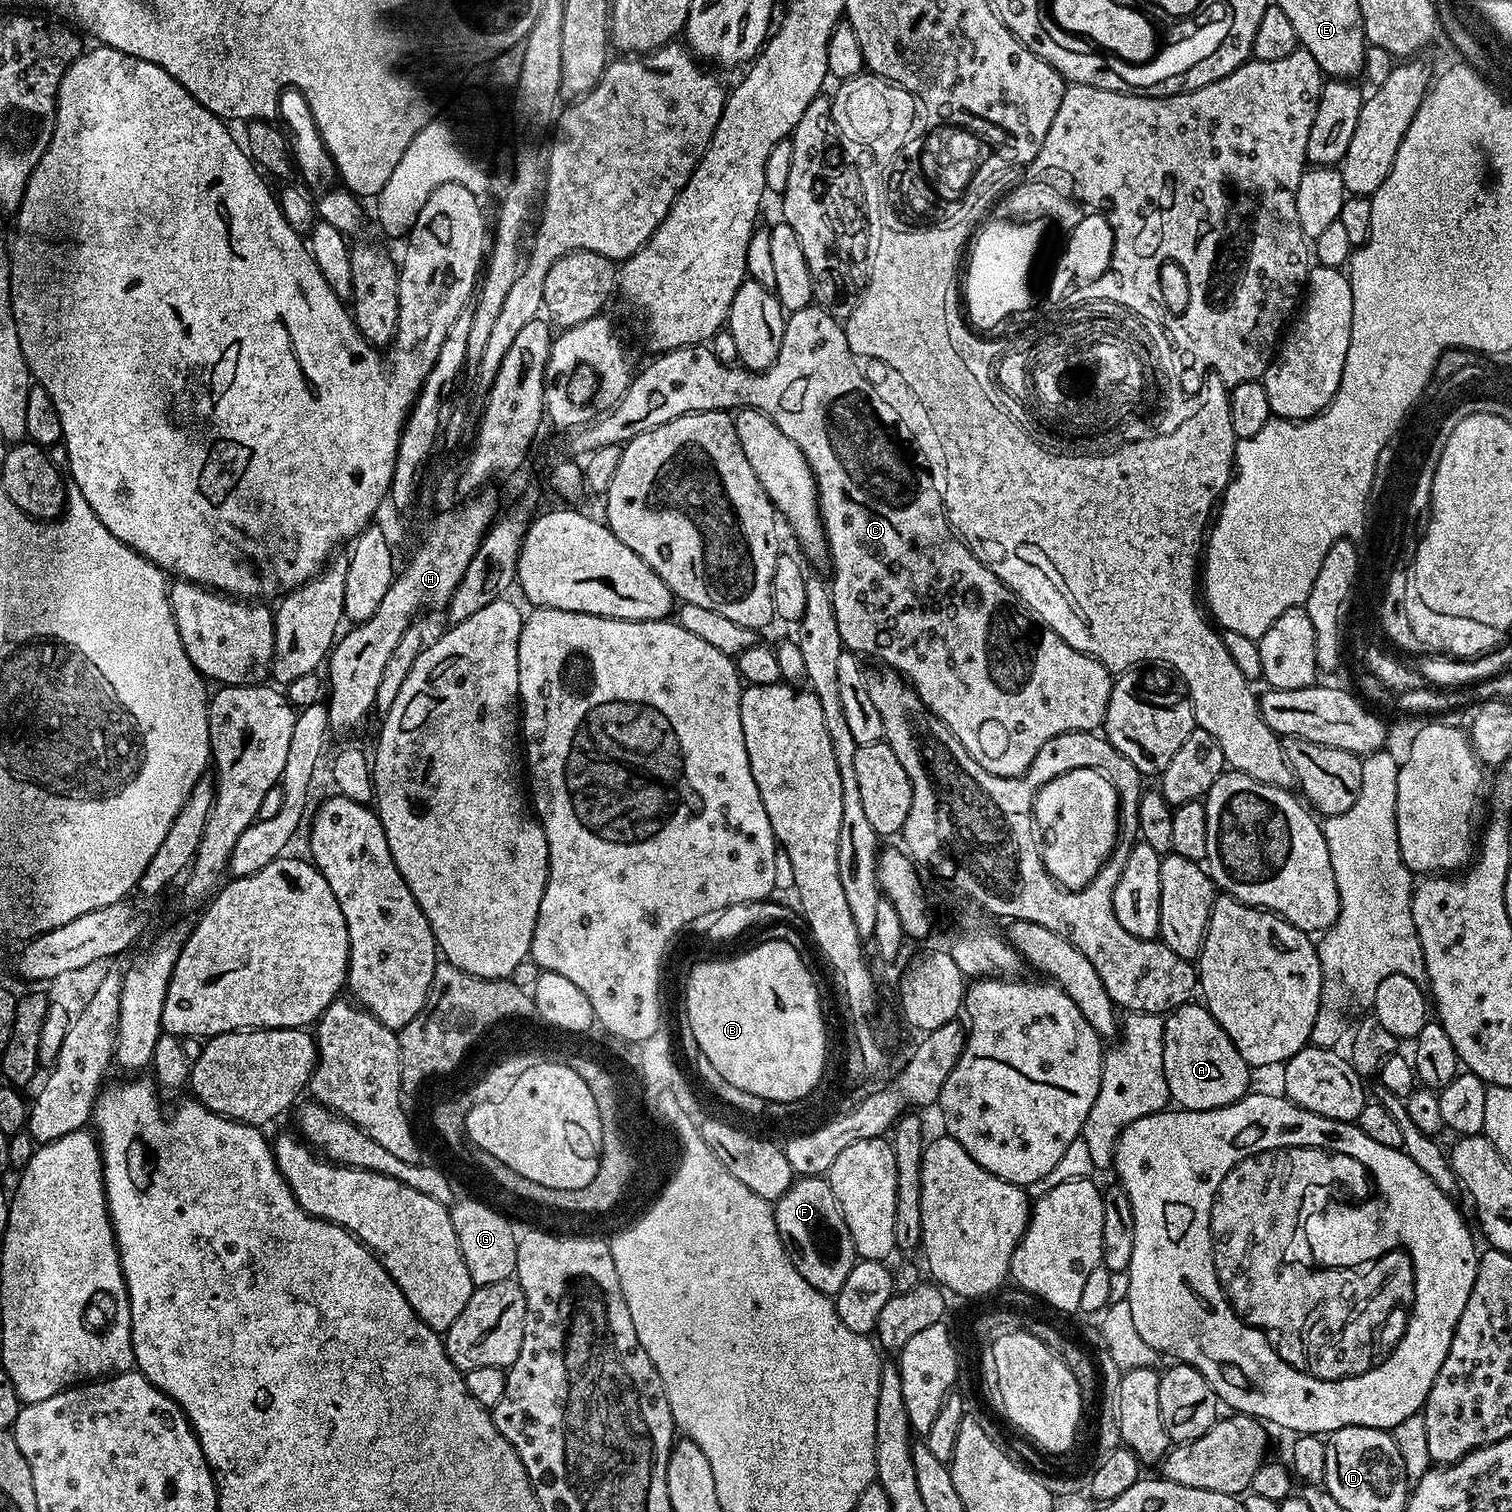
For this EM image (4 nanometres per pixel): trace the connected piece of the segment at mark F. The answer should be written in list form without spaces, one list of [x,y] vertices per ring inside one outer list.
[[[818,1176],[793,1179],[786,1194],[775,1201],[774,1215],[780,1241],[784,1243],[784,1249],[788,1251],[788,1257],[792,1259],[798,1274],[802,1274],[802,1278],[806,1278],[814,1290],[835,1297],[836,1292],[842,1290],[842,1282],[846,1282],[846,1274],[850,1274],[858,1257],[850,1230],[827,1179]]]

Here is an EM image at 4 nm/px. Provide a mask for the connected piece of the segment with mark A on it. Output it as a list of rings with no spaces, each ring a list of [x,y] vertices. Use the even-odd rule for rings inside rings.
[[[1189,1002],[1181,1008],[1174,1008],[1167,1013],[1164,1021],[1164,1069],[1168,1094],[1176,1100],[1181,1109],[1190,1112],[1205,1112],[1232,1104],[1242,1099],[1249,1091],[1248,1075],[1250,1065],[1244,1061],[1242,1054],[1234,1046],[1234,1042],[1222,1030],[1222,1026],[1208,1013],[1207,1007],[1200,1002]]]

